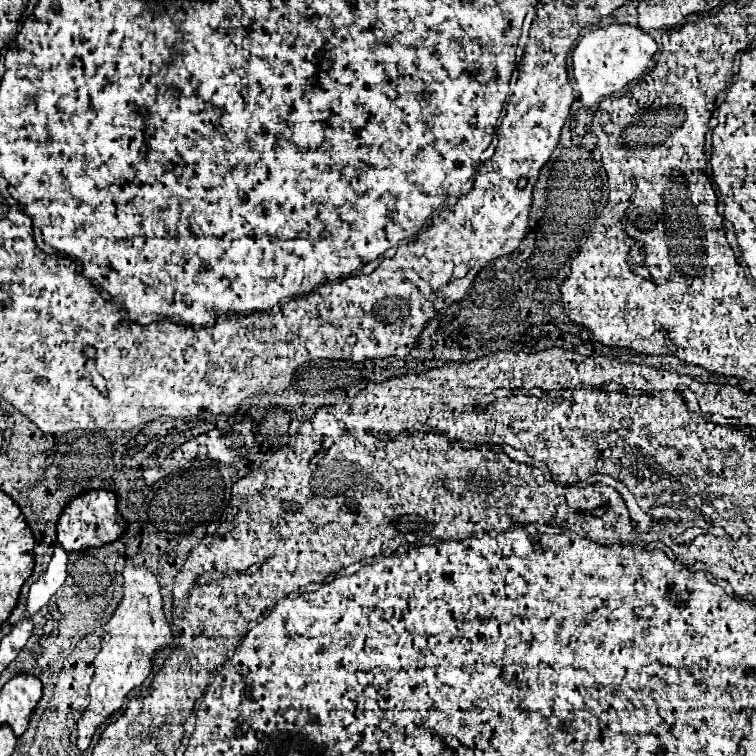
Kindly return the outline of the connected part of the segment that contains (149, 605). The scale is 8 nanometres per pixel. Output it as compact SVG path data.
M124 567L124 599L114 611L112 619L104 625L102 649L94 659L94 679L90 683L90 705L84 711L82 719L78 721L78 749L86 751L96 727L108 717L118 711L124 703L124 697L134 689L140 687L150 669L156 651L168 647L172 643L172 633L166 623L162 611L162 595L156 577L146 567Z

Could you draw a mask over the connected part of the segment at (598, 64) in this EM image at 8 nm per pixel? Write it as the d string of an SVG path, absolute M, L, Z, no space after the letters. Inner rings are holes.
M608 25L588 31L572 53L574 81L580 91L580 101L584 105L594 105L604 97L624 91L632 81L640 79L648 71L656 51L656 41L646 31L640 31L640 27Z

